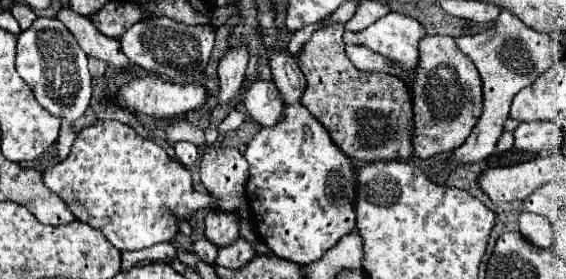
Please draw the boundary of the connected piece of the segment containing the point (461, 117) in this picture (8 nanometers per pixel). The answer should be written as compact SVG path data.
M426 35L420 41L420 57L416 71L408 73L396 67L386 57L370 51L362 45L346 45L346 55L360 71L378 71L378 73L394 73L410 81L412 87L412 103L414 103L414 155L420 159L430 159L434 155L452 153L472 133L472 127L480 119L482 111L482 79L474 67L474 63L456 47L452 37L444 35Z

